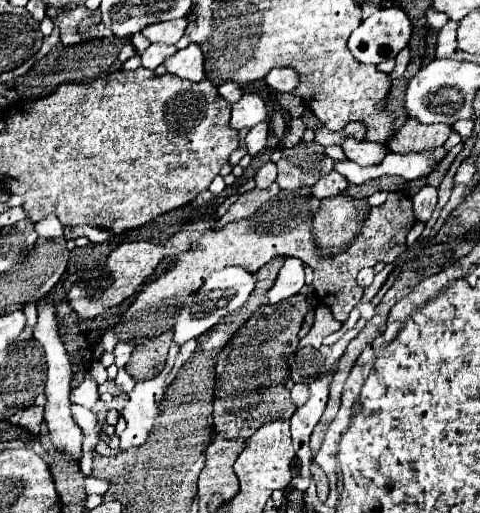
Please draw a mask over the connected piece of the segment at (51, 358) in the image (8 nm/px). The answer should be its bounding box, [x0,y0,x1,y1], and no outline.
[33,299,83,463]

